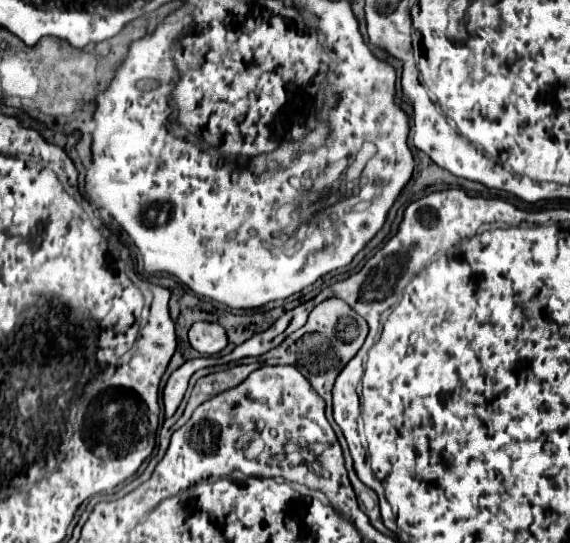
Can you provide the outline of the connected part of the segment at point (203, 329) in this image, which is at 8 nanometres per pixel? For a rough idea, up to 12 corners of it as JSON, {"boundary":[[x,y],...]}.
{"boundary":[[194,323],[190,345],[202,355],[226,347],[226,331],[218,323]]}

